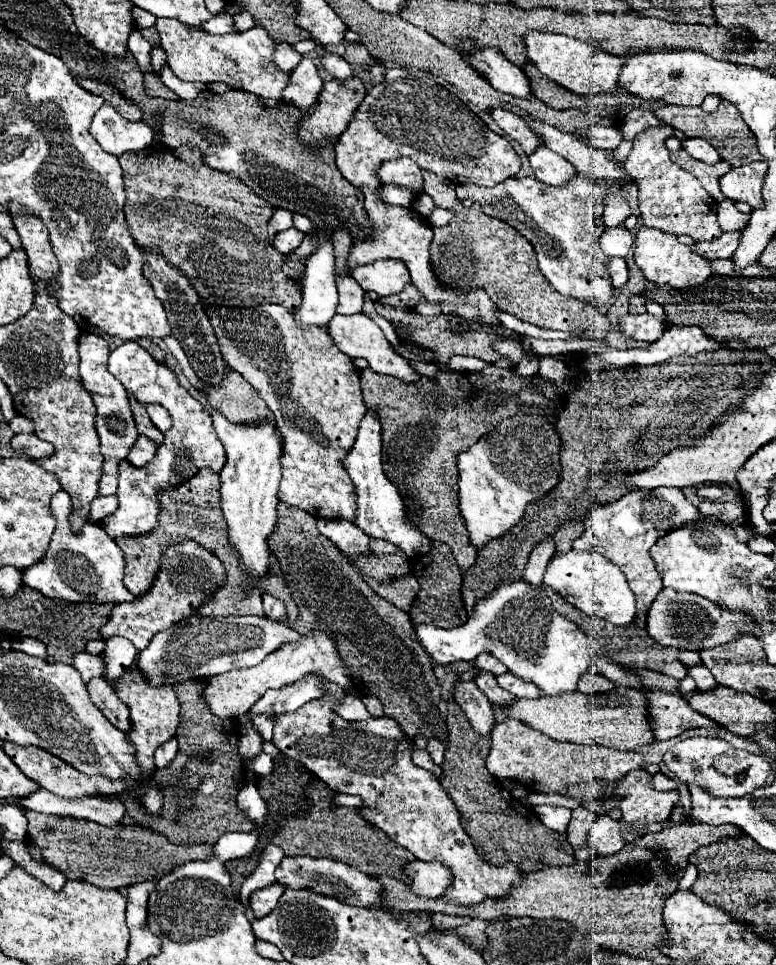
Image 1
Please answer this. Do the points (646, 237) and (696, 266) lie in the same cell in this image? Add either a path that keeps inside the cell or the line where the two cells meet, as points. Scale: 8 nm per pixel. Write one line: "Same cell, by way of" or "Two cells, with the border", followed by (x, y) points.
Same cell, by way of (676, 270)

